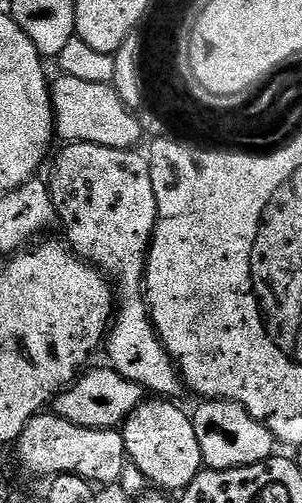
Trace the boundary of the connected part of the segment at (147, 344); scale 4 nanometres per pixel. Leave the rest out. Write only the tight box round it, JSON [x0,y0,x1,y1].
[46,141,186,399]

